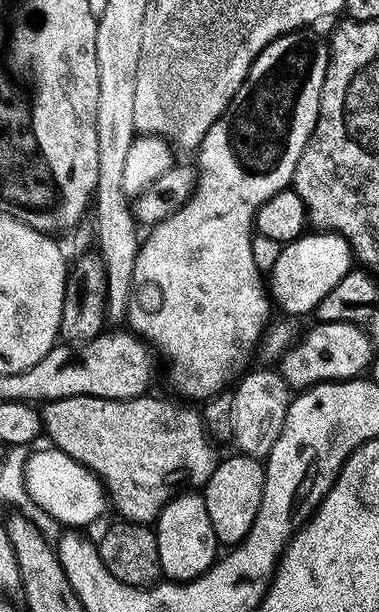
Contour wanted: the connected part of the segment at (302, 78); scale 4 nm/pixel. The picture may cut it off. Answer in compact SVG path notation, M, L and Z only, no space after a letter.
M309 28L292 30L290 34L284 34L276 38L267 48L263 48L261 55L251 64L239 92L231 100L231 104L223 112L215 124L203 136L199 149L196 151L195 165L197 167L197 186L193 189L193 194L185 203L178 208L171 216L156 223L149 235L143 238L140 243L140 250L137 254L134 266L133 291L130 296L130 306L127 326L138 338L149 343L150 347L156 348L173 365L173 386L178 390L180 397L185 400L189 398L201 398L208 400L224 391L230 384L236 383L241 375L246 373L250 365L249 357L255 354L260 347L261 339L264 338L266 330L271 325L269 318L269 308L271 309L270 291L267 289L266 279L261 279L261 270L257 267L257 258L253 255L253 238L255 239L255 219L257 209L271 196L275 196L279 191L286 189L293 181L293 173L299 164L299 156L303 156L303 148L311 136L311 132L317 123L319 116L319 100L323 92L323 80L327 76L327 64L329 63L329 44L324 37L320 38Z

